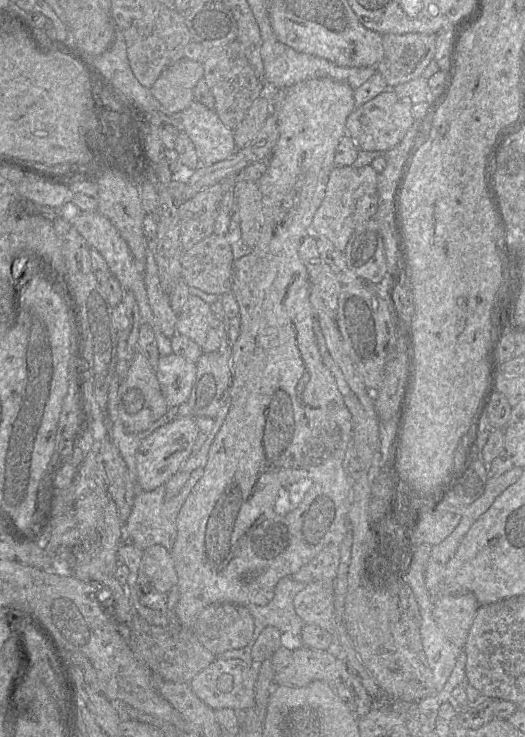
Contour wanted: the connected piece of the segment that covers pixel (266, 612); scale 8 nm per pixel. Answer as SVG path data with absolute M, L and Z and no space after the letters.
M292 576L283 577L277 583L275 595L268 604L248 606L254 620L251 640L256 640L265 627L274 626L281 632L281 645L290 650L301 647L300 633L305 623L295 611L294 599L306 585Z

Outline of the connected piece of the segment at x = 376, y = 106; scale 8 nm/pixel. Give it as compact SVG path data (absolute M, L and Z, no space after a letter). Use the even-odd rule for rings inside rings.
M387 88L364 104L355 106L354 110L349 114L346 120L346 134L354 140L359 150L383 154L394 147L416 121L411 112L412 106L413 104L408 100L399 98L392 88Z

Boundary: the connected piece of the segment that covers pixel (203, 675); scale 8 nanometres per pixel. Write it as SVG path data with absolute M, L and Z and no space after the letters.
M217 658L189 682L193 692L212 710L222 708L247 710L254 707L257 672L255 664L249 665L238 658Z

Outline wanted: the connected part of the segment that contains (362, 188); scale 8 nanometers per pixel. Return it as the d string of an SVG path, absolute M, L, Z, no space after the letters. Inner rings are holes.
M334 166L329 174L325 196L316 210L312 222L312 234L326 237L336 249L344 252L355 230L372 218L378 207L378 173L372 166Z

